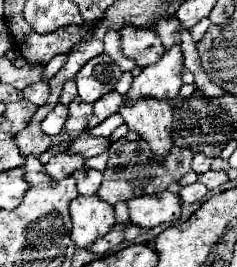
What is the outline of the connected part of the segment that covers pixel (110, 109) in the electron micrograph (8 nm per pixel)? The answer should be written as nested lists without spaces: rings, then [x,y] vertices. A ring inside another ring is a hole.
[[[112,90],[112,94],[104,94],[104,98],[100,98],[100,100],[94,102],[94,116],[90,118],[88,126],[94,128],[100,122],[104,122],[108,116],[116,114],[118,108],[120,108],[120,104],[122,104],[122,96],[118,92]]]

